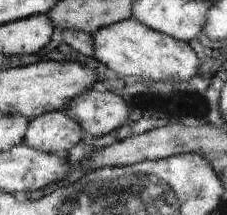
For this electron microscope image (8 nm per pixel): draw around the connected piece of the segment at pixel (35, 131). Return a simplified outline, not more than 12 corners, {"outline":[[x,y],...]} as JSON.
{"outline":[[66,111],[29,121],[23,144],[66,154],[84,134]]}

